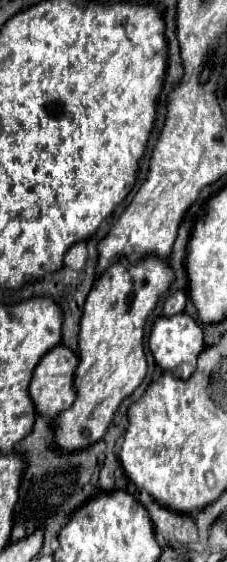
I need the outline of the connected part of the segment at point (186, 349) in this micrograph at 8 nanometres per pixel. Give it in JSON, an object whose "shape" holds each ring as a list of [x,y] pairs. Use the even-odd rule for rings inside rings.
{"shape":[[[175,314],[175,316],[161,316],[157,318],[151,336],[149,336],[149,348],[153,352],[155,362],[165,370],[171,372],[173,376],[187,380],[195,368],[197,368],[197,358],[205,350],[205,340],[203,340],[203,330],[201,326],[189,316],[189,314]]]}

